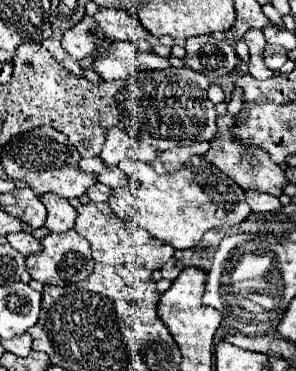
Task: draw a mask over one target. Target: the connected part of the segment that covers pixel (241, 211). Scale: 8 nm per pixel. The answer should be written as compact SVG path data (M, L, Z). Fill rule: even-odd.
M193 156L189 164L173 174L157 174L151 164L137 160L125 160L117 166L127 174L131 184L111 190L109 206L113 214L133 220L153 238L159 238L177 250L193 248L207 230L215 226L235 226L251 214L241 186L203 156Z

